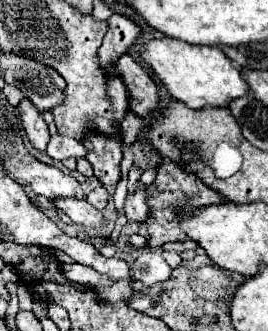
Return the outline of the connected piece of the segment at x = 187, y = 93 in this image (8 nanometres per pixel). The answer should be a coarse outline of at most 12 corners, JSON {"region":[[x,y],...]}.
{"region":[[175,38],[141,46],[189,108],[227,106],[249,88],[219,46]]}

